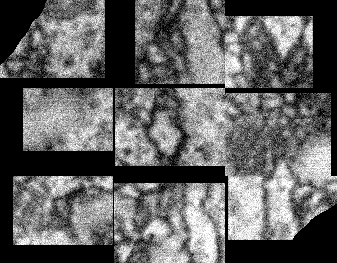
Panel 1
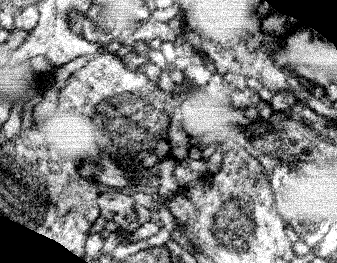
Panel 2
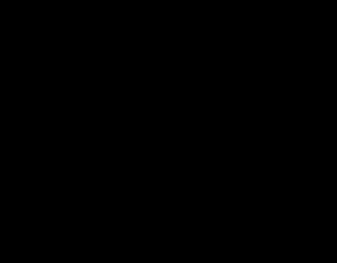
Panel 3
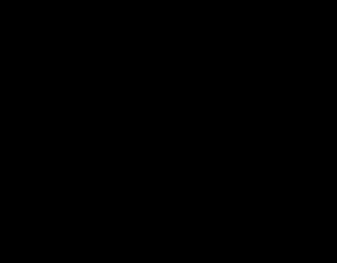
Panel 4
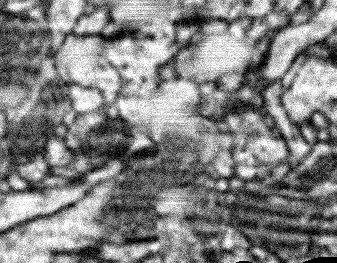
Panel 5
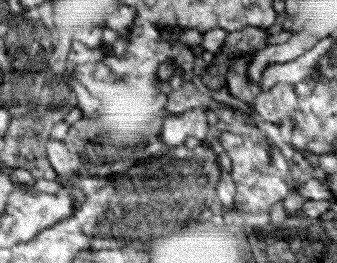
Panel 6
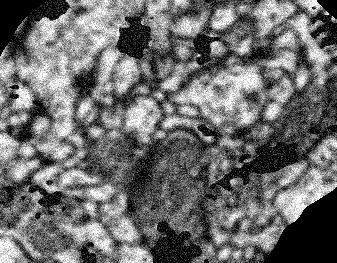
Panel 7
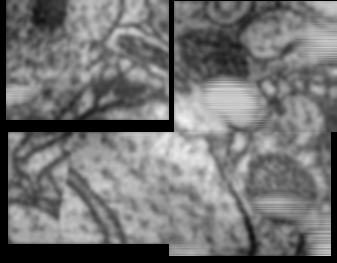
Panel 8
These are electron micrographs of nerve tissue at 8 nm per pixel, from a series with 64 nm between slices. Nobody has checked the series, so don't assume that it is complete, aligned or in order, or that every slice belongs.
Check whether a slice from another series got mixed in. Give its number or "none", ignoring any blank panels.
8

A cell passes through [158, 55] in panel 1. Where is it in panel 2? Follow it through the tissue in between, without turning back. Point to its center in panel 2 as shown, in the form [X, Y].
[280, 102]

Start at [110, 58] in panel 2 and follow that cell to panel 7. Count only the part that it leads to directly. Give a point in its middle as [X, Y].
[115, 213]

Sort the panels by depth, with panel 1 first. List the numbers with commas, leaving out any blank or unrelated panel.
1, 5, 6, 7, 2

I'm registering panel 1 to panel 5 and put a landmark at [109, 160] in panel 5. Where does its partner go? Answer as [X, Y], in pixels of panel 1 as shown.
[187, 192]

